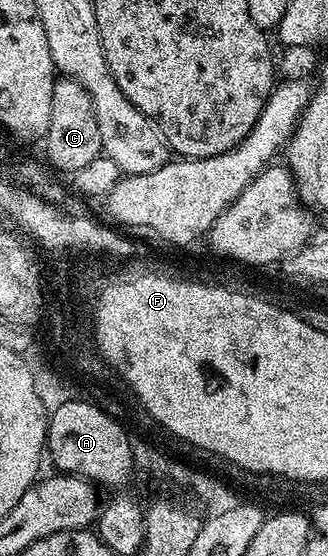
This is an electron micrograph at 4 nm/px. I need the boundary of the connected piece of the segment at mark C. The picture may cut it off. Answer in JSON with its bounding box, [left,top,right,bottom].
[42,78,102,174]

